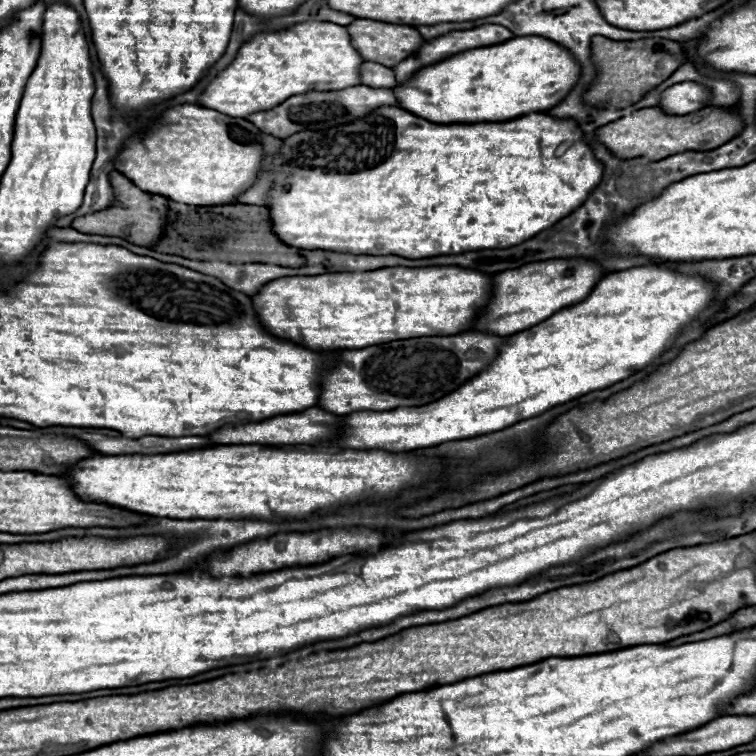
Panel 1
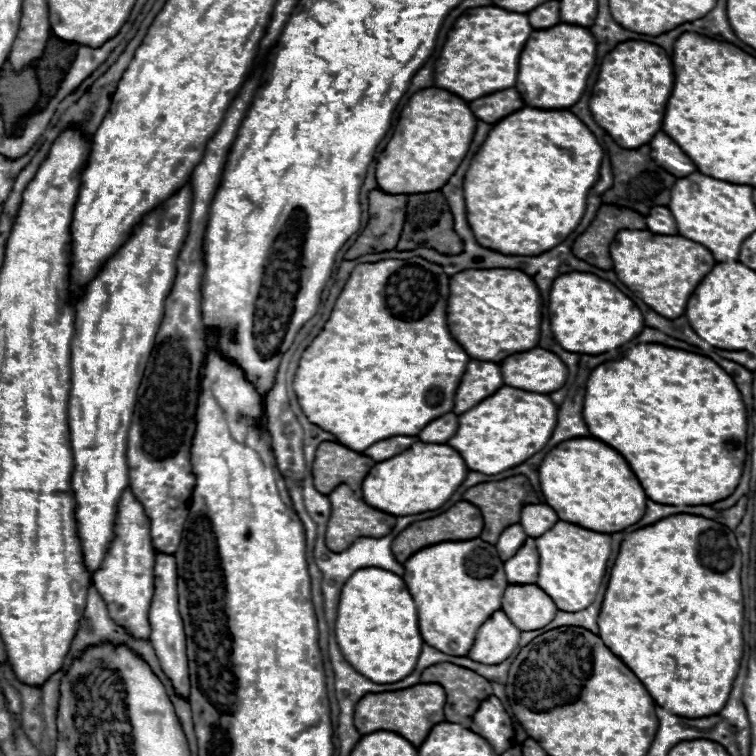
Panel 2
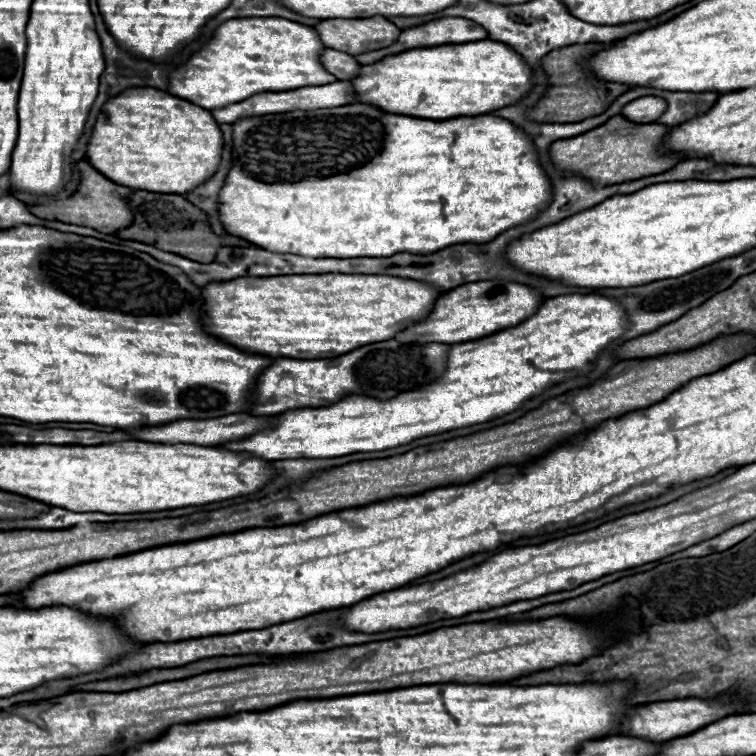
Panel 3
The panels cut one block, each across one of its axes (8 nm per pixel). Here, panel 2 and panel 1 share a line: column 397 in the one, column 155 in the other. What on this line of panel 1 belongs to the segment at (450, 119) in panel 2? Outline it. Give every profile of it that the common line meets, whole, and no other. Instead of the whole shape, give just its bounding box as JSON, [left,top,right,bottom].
[118,104,262,206]

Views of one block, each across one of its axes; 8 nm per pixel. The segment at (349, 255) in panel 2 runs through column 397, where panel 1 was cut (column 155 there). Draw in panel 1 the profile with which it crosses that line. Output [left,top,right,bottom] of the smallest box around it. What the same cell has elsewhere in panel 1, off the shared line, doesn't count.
[76,172,168,246]

